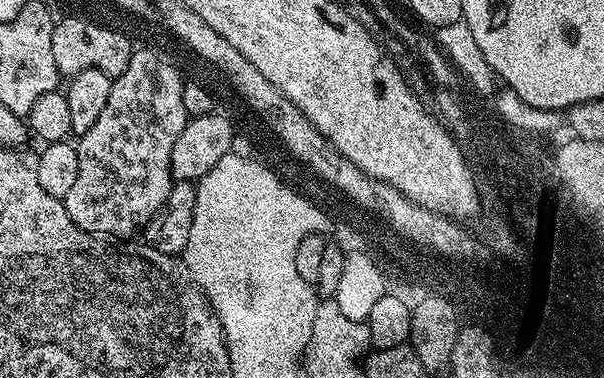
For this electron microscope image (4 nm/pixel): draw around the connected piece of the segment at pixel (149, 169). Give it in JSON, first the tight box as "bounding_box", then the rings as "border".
{"bounding_box":[64,51,188,241],"border":[[[157,51],[138,55],[137,59],[134,59],[134,62],[130,65],[126,75],[122,76],[122,79],[119,79],[117,83],[112,85],[112,93],[108,93],[108,105],[104,105],[104,110],[100,113],[96,125],[92,125],[92,129],[88,129],[88,133],[84,133],[77,140],[76,146],[80,169],[76,173],[76,182],[72,184],[72,189],[68,189],[64,202],[68,209],[68,217],[72,217],[72,221],[90,235],[109,237],[114,241],[126,241],[131,237],[137,236],[134,234],[137,231],[139,234],[139,232],[145,229],[150,219],[165,206],[169,199],[170,191],[173,190],[176,184],[176,180],[171,174],[170,162],[172,161],[173,146],[176,145],[176,139],[180,137],[181,131],[186,127],[188,116],[184,109],[184,93],[182,92],[184,78],[182,79],[181,73],[166,59],[169,58],[163,57]]]}

